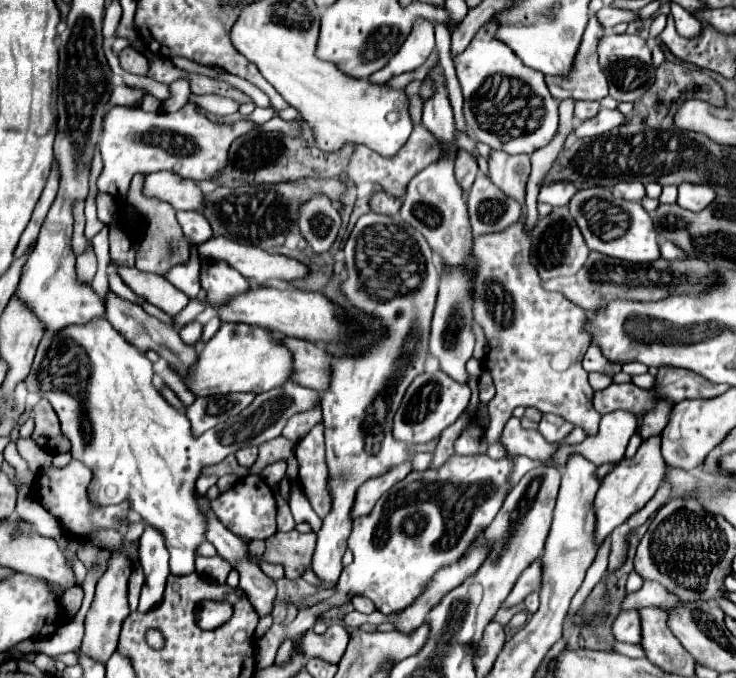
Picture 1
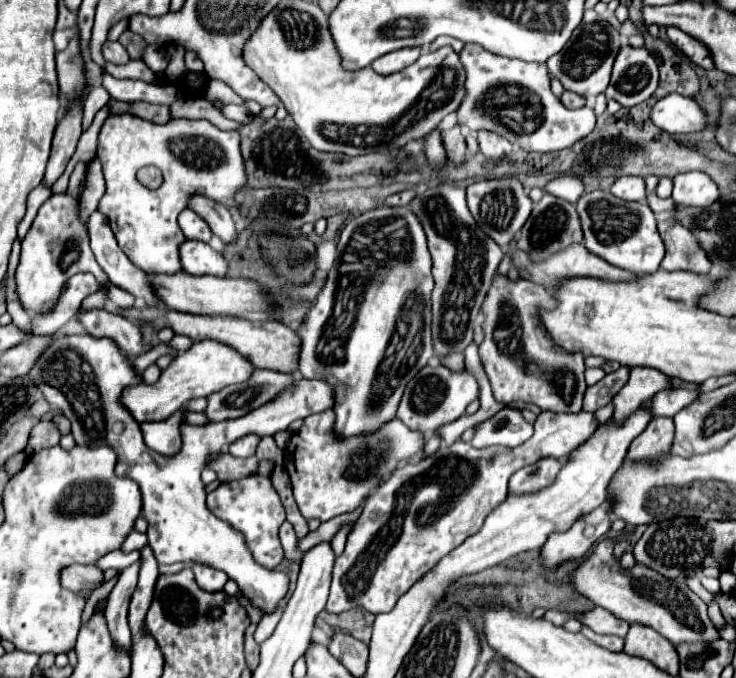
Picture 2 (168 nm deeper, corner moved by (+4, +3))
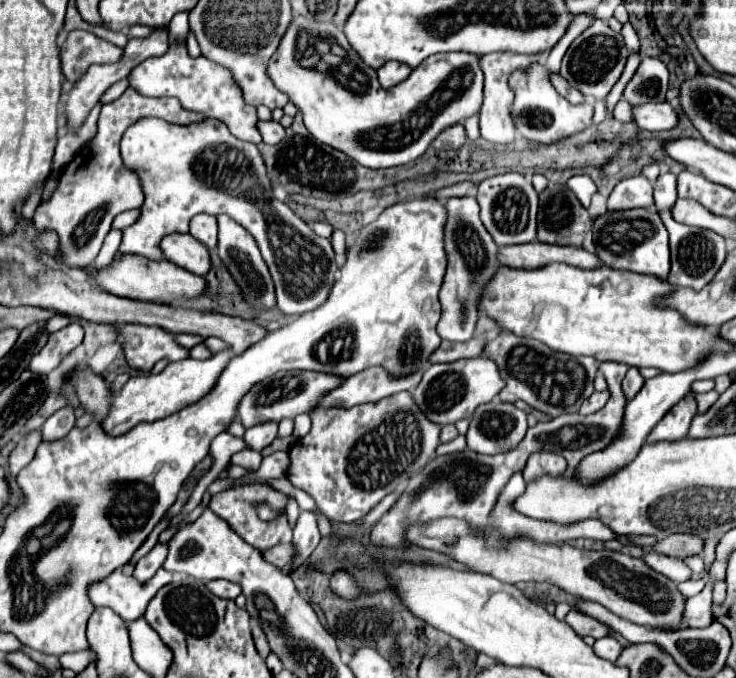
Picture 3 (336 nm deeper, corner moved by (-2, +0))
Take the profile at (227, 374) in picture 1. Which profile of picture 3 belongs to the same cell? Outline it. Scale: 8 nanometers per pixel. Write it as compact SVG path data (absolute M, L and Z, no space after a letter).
M222 350L212 354L206 360L180 360L180 362L170 362L160 374L146 374L146 376L132 376L122 390L114 396L112 408L108 418L104 420L104 430L110 436L122 436L128 430L132 430L140 422L156 422L164 416L176 414L182 408L194 404L196 400L202 400L212 388L216 386L224 366L228 366L232 358L230 350Z

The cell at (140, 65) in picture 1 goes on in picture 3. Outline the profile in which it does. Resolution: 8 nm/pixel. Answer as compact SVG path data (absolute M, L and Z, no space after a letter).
M74 30L60 48L62 72L70 84L74 84L80 74L86 72L90 64L112 64L118 62L124 54L124 48L114 46L90 32Z

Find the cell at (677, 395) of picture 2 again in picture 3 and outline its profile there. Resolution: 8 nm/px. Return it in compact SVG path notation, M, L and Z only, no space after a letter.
M706 392L706 394L694 394L694 398L696 398L696 404L698 404L698 412L702 414L702 412L706 412L714 402L716 402L716 398L718 398L718 392Z

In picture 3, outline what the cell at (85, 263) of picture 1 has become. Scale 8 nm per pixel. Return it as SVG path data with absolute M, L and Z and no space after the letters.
M56 312L56 316L52 316L52 318L48 318L48 320L44 322L44 332L46 332L46 334L52 334L52 332L56 332L56 330L68 326L68 324L70 324L70 316Z

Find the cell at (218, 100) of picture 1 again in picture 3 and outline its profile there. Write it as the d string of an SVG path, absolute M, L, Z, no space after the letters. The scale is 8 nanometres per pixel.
M258 122L258 130L266 144L278 144L284 138L284 128L278 122Z

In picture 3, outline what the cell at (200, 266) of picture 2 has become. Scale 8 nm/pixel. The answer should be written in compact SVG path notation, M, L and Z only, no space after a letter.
M168 234L160 246L168 262L174 262L176 266L182 266L192 274L208 274L210 252L202 242L198 242L190 234Z

